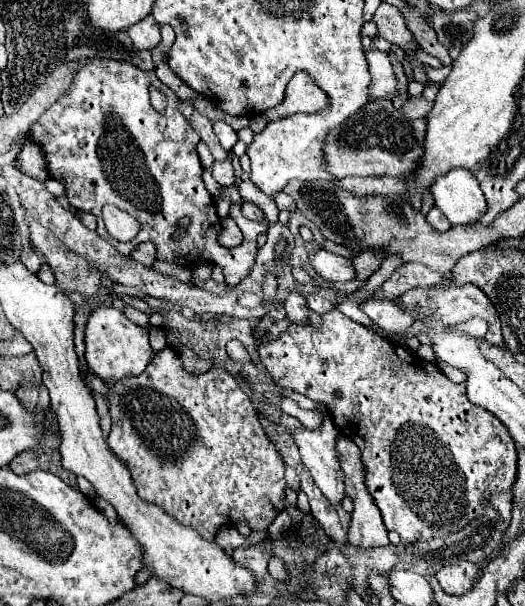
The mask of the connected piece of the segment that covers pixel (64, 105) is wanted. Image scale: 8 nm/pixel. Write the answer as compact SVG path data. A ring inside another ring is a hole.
M88 59L88 63L74 71L72 87L30 125L28 137L42 149L48 175L66 187L70 205L94 213L98 217L98 235L122 255L130 255L136 245L152 241L158 247L156 257L160 261L178 263L188 269L214 263L222 267L226 283L238 285L254 265L258 245L224 249L216 243L220 219L216 219L214 201L200 177L202 165L196 153L200 137L180 113L178 95L160 83L156 75L154 87L166 93L168 109L164 115L154 111L148 97L152 75L154 71L148 73L134 65L124 65L124 61ZM106 203L114 203L142 223L140 233L132 241L118 243L110 237L102 221L102 207ZM184 217L190 221L186 235L172 239L176 223Z

